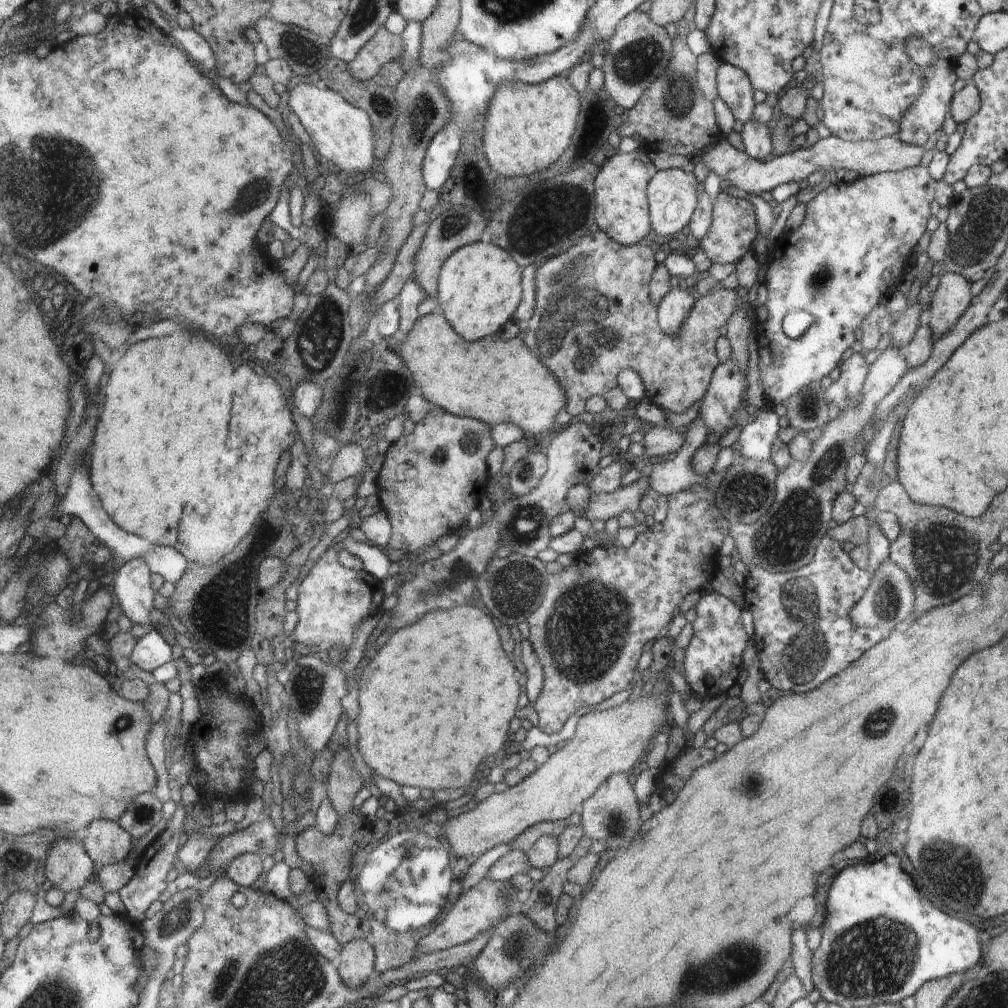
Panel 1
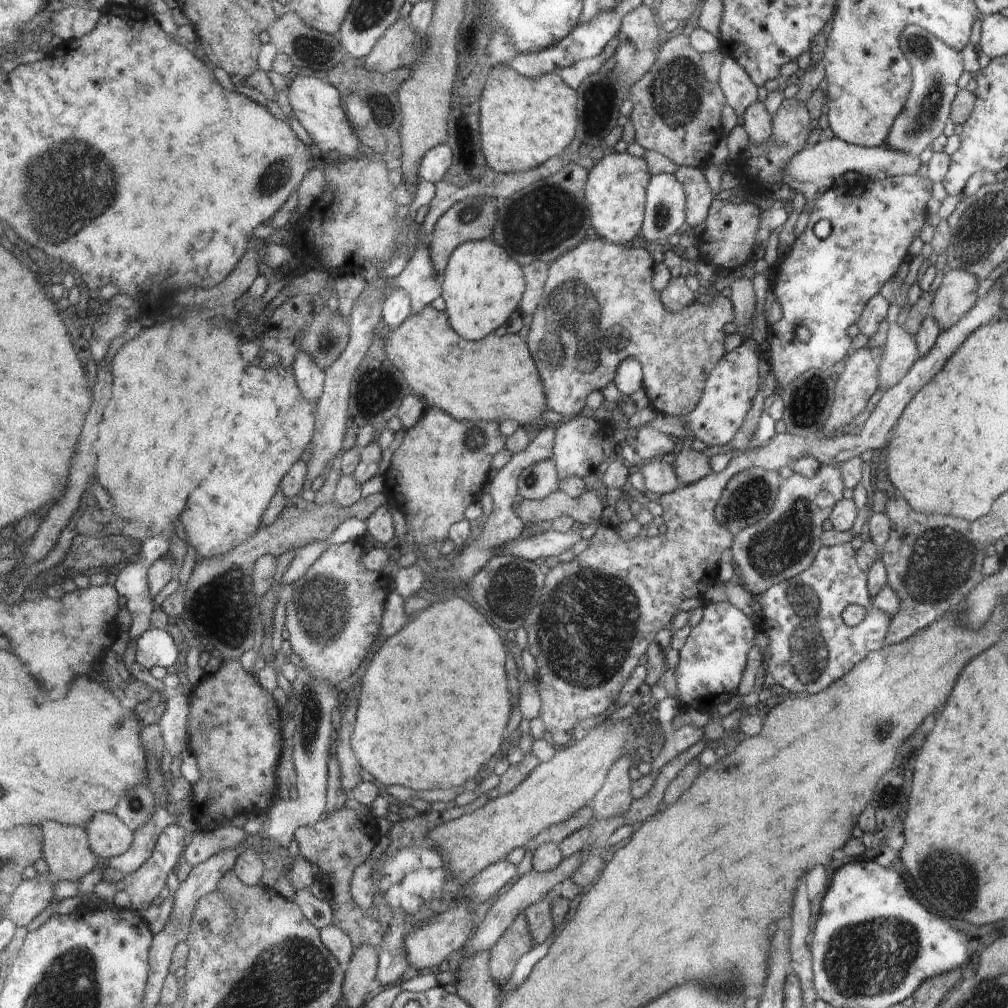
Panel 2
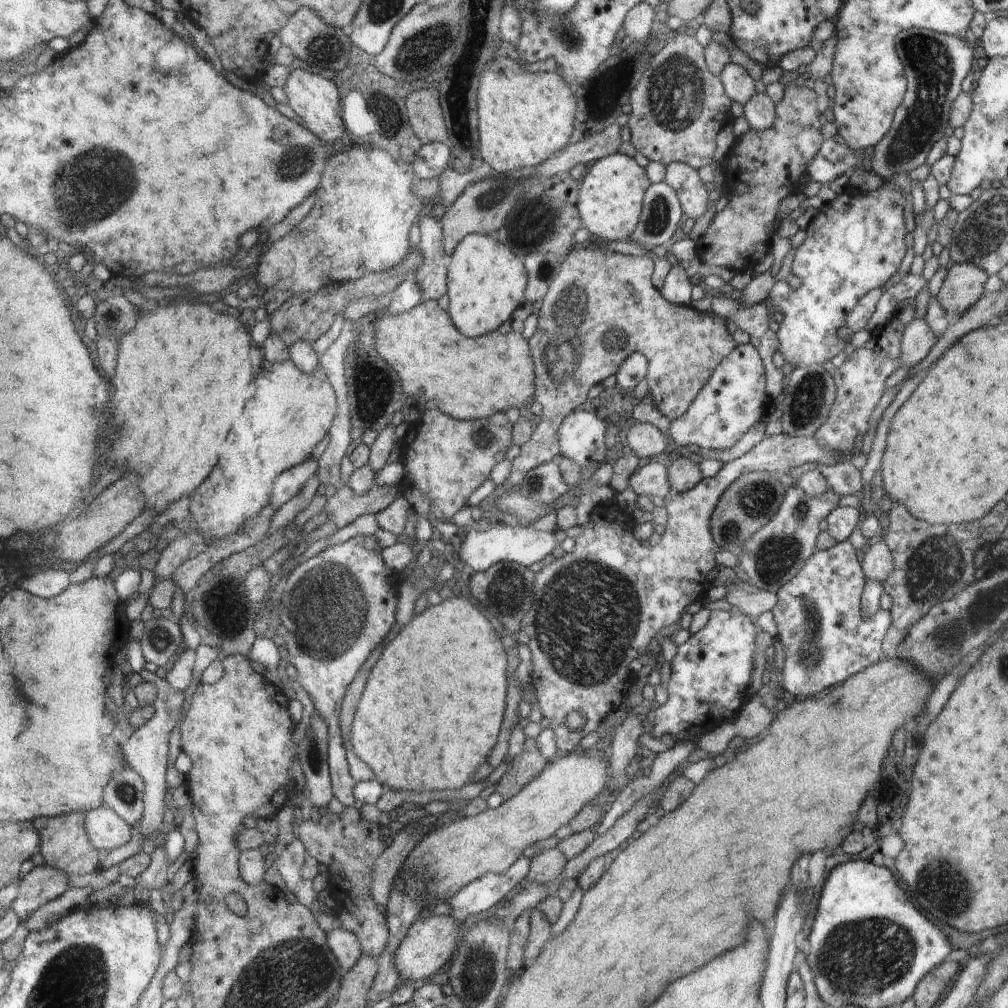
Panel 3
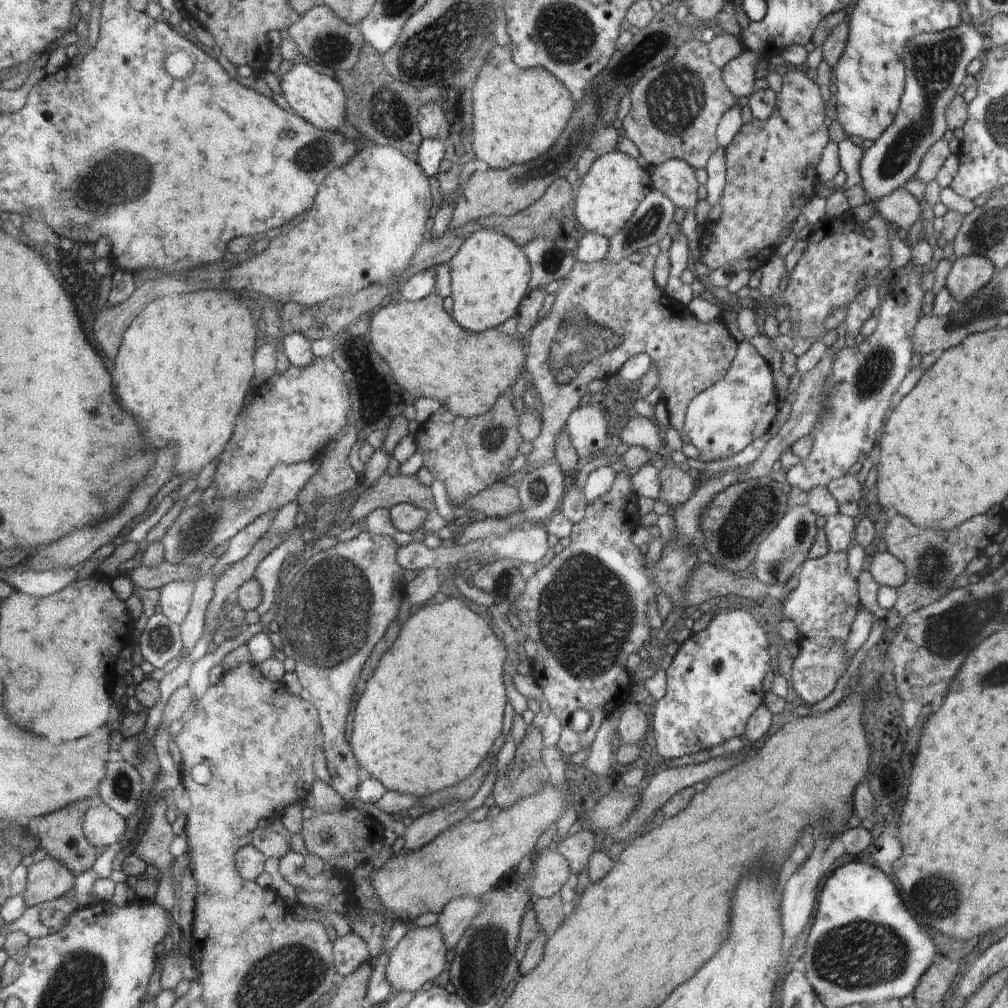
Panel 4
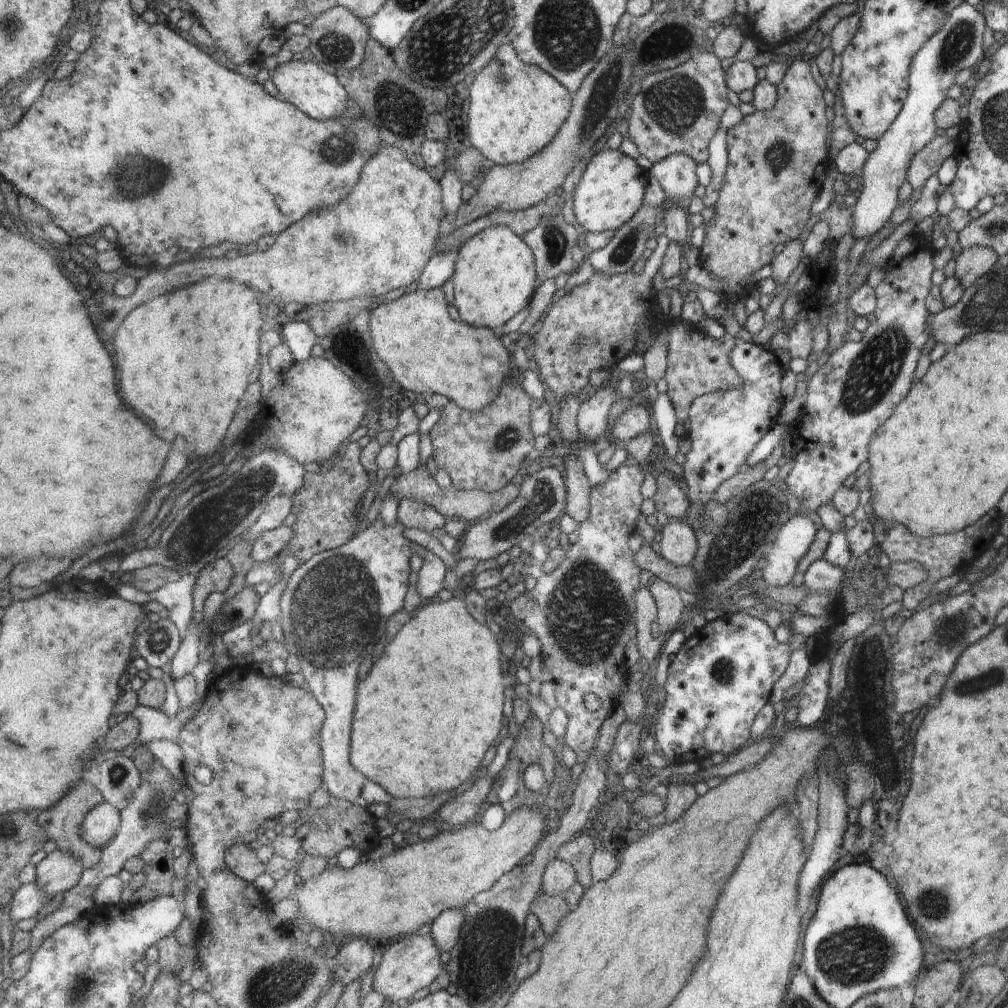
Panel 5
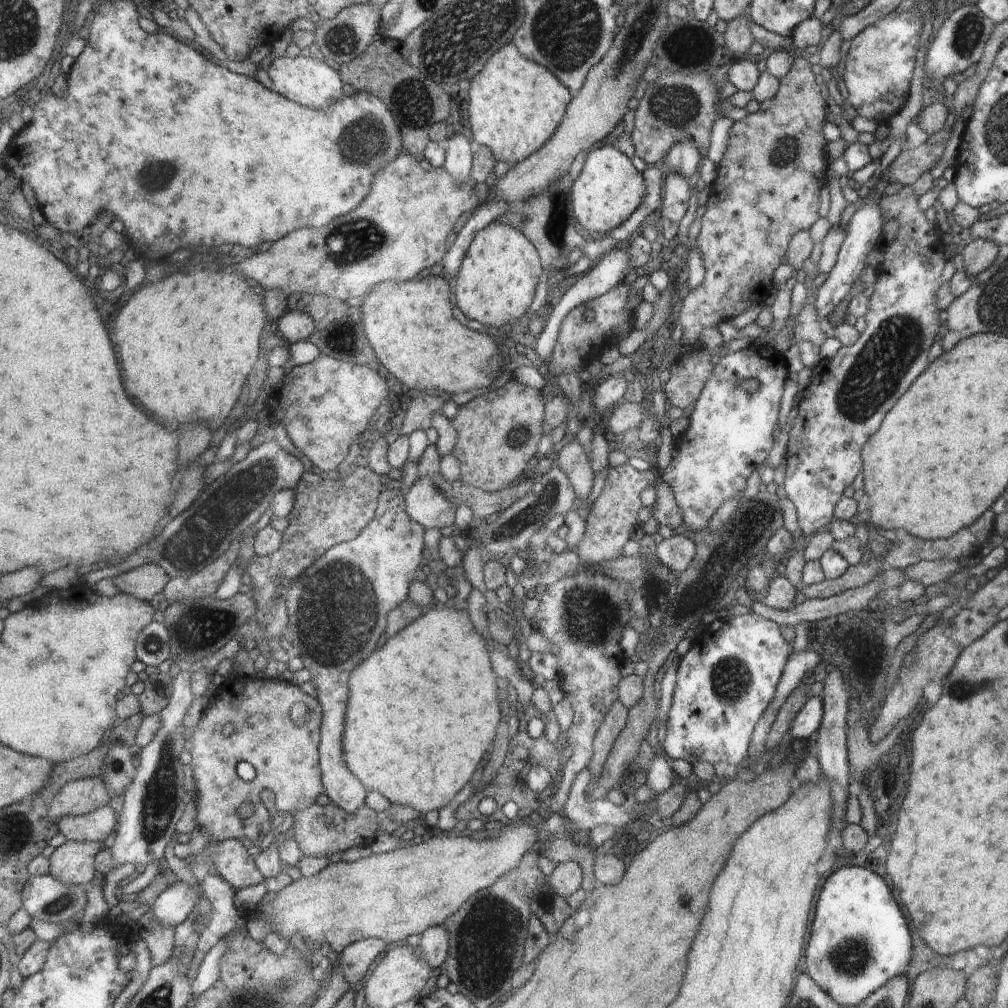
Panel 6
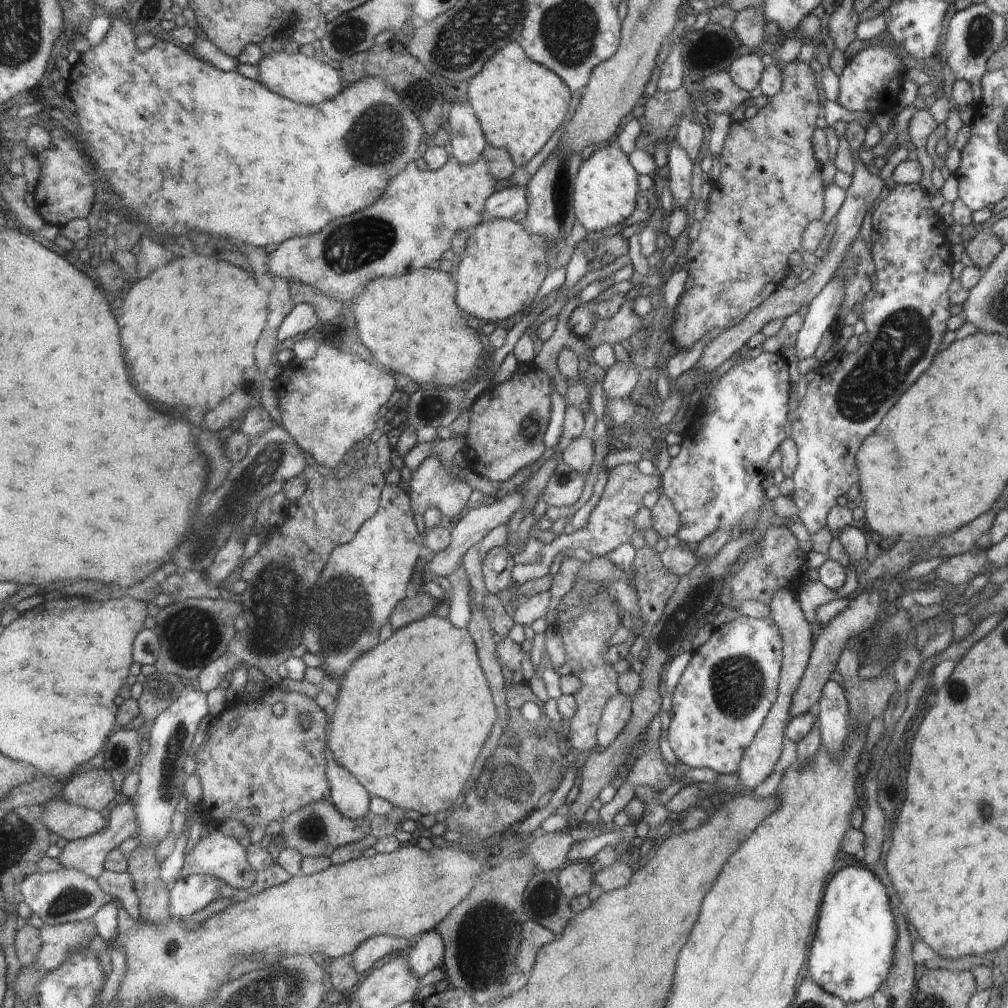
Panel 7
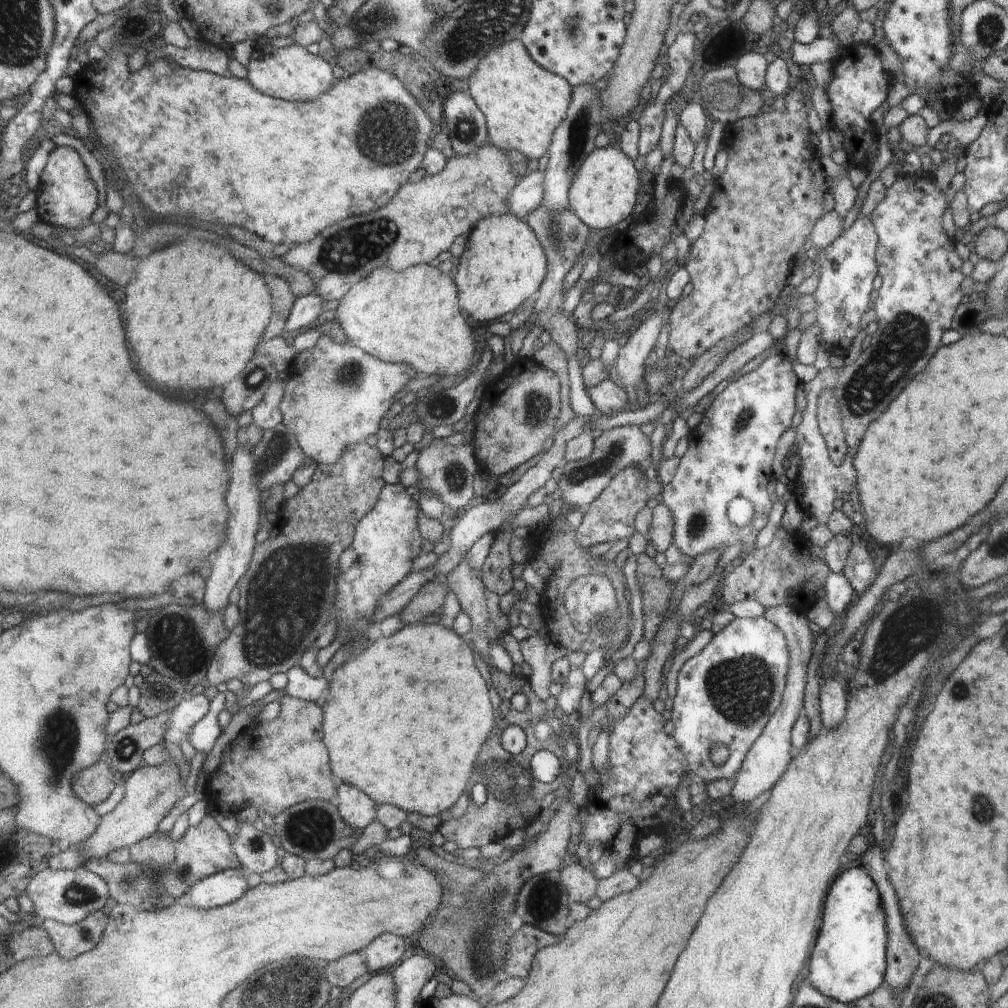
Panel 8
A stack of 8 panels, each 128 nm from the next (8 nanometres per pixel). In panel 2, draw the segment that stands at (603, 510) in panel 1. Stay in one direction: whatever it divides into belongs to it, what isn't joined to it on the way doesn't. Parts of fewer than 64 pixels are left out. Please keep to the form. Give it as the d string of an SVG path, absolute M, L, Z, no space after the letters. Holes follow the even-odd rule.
M558 490L548 495L546 499L517 500L515 505L516 516L524 523L550 521L559 516L570 516L580 526L588 526L598 522L602 516L603 503L594 491L585 490L578 498L570 498Z

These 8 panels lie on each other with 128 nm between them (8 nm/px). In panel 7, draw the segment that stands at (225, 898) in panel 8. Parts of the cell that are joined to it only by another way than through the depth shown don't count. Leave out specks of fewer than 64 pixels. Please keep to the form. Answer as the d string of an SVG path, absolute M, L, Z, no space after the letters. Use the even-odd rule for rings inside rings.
M190 875L181 877L171 886L170 902L173 918L192 918L198 912L202 912L206 906L222 900L222 888L226 886L226 880L212 876Z

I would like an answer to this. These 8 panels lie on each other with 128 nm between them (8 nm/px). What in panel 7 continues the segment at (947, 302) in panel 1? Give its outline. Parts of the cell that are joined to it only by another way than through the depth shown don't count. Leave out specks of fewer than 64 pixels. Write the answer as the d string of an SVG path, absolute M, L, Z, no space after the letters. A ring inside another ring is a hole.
M978 230L966 243L965 251L973 265L985 271L998 258L1002 242L990 230Z

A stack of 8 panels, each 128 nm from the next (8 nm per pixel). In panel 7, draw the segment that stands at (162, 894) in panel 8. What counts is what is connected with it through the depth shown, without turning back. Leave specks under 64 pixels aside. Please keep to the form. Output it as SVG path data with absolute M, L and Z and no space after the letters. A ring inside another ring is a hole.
M207 819L207 823L210 827L209 835L201 838L194 845L194 848L188 852L181 876L184 878L190 875L212 876L220 878L220 880L226 880L229 885L241 891L250 888L256 880L256 871L248 864L247 844L239 838L224 834L214 823L209 822L209 819ZM106 869L99 878L99 882L100 886L104 888L104 892L108 892L115 898L115 902L128 909L134 918L142 919L140 913L141 898L129 870L126 872L112 872Z

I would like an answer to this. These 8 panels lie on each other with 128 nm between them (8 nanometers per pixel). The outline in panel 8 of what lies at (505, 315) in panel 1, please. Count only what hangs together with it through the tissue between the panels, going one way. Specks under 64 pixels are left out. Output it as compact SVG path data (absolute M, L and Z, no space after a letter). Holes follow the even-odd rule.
M511 213L480 220L468 238L464 257L454 276L456 284L460 284L460 308L474 320L496 322L496 318L514 312L524 300L538 292L548 270L546 254L527 222Z

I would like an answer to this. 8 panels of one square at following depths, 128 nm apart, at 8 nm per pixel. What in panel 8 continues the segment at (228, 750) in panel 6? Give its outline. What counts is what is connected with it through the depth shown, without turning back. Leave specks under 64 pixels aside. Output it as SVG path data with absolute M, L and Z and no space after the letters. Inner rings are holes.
M288 695L283 696L283 698L280 700L280 704L280 714L278 714L274 720L271 722L260 722L259 719L254 719L251 725L249 725L243 732L240 733L234 742L229 745L229 747L232 749L230 757L222 760L220 767L210 776L211 781L209 793L212 798L215 795L218 795L218 800L222 802L224 808L228 808L228 810L237 812L243 808L246 808L246 806L250 804L250 806L253 806L258 811L264 810L264 812L268 812L272 817L274 817L278 816L278 814L280 814L280 812L284 811L286 808L295 806L295 804L298 803L303 803L306 800L325 800L336 802L339 799L338 791L340 788L341 780L338 780L336 778L336 774L332 772L330 753L324 750L326 745L324 744L322 736L323 708L318 706L318 704L315 704L314 701L302 700Z

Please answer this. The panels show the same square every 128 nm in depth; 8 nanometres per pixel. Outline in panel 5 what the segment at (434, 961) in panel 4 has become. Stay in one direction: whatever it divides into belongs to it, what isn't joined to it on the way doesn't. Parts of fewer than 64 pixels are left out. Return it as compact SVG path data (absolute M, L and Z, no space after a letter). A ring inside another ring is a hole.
M411 934L394 940L391 946L384 952L380 964L374 973L372 990L380 992L387 1000L387 1004L397 1003L399 1006L406 1006L410 998L426 986L430 986L436 976L442 972L440 964L440 952L432 942L430 935L420 936Z

